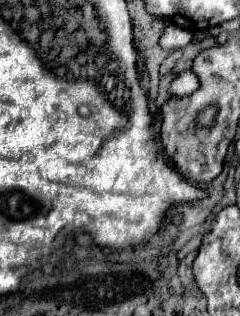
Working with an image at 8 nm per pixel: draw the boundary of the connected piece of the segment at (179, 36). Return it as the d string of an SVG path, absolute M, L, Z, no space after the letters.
M168 25L164 29L164 39L160 39L160 43L162 43L162 47L166 51L184 49L190 41L192 41L192 31L182 29L182 27L176 27L176 25Z

